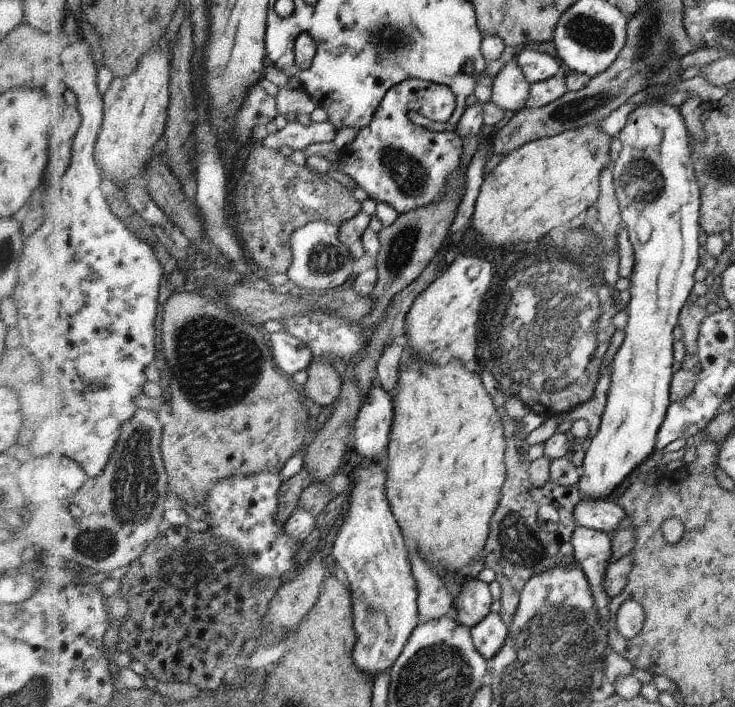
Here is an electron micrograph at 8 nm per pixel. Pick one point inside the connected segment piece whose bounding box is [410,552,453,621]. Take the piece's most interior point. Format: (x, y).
(434, 601)

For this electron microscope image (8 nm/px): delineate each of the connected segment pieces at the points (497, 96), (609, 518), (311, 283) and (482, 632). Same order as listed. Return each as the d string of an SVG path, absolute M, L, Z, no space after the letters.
M515 59L507 62L494 77L491 101L504 110L523 108L532 85Z
M608 498L595 501L581 500L573 508L573 515L578 527L596 529L612 535L618 531L618 526L627 513L614 498Z
M312 221L297 230L293 236L295 259L288 273L294 287L308 290L330 290L344 284L354 274L353 254L340 239L337 224L328 221Z
M490 612L472 628L472 641L481 654L491 659L506 642L508 626L502 620L500 613Z

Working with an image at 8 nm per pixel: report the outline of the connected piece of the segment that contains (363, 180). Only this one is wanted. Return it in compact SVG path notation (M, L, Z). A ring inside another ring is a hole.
M409 78L400 85L394 86L385 94L384 100L376 112L376 116L368 126L357 130L357 135L351 144L343 146L339 152L337 170L348 174L358 187L362 187L369 198L378 203L388 203L398 214L409 213L411 210L438 203L447 192L449 178L461 169L465 161L464 140L454 131L431 131L414 123L409 118L409 112L416 110L416 96L440 96L440 104L454 106L454 93L447 86L419 78Z

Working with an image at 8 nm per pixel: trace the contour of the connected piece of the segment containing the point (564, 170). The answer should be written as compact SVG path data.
M599 124L530 141L504 156L498 166L484 177L484 183L475 202L471 227L480 236L480 248L485 248L490 253L500 248L502 252L514 244L525 246L522 242L543 241L560 228L572 225L596 204L601 192L601 174L610 166L612 160L612 138L601 130Z

